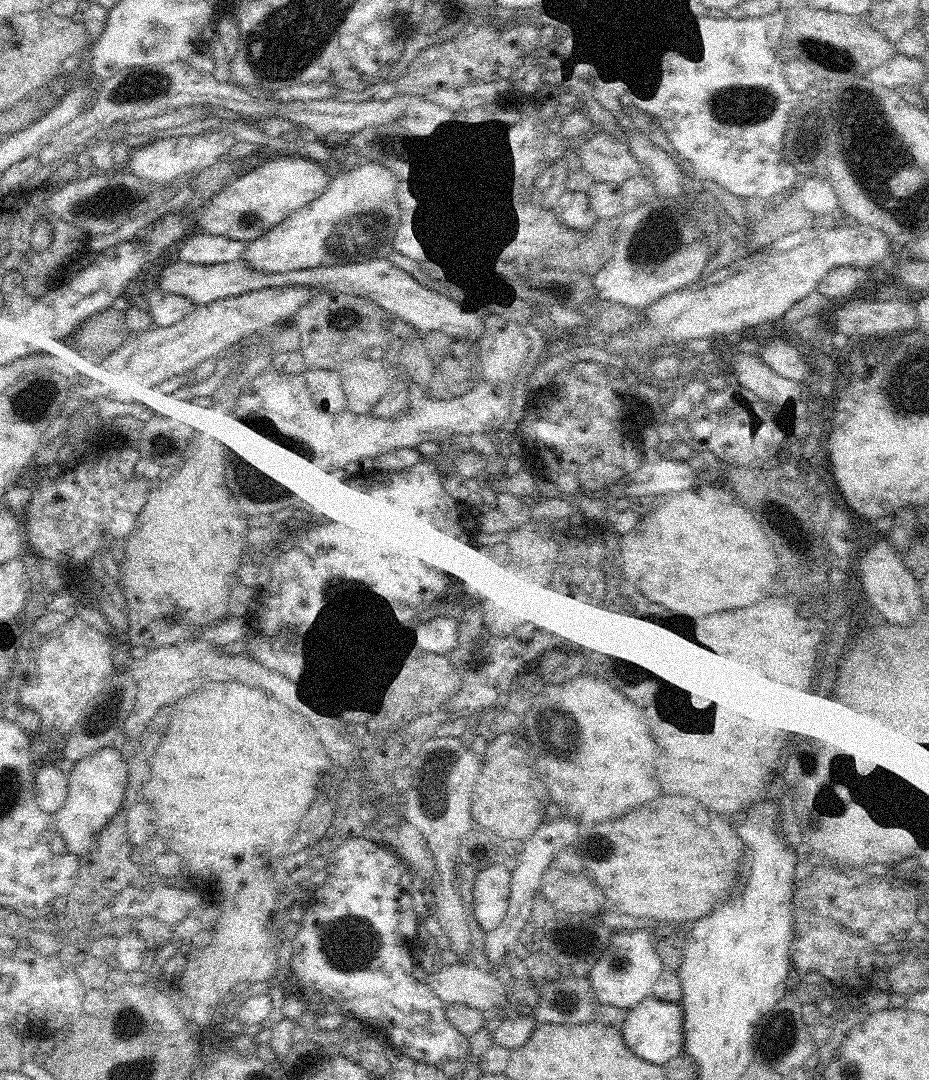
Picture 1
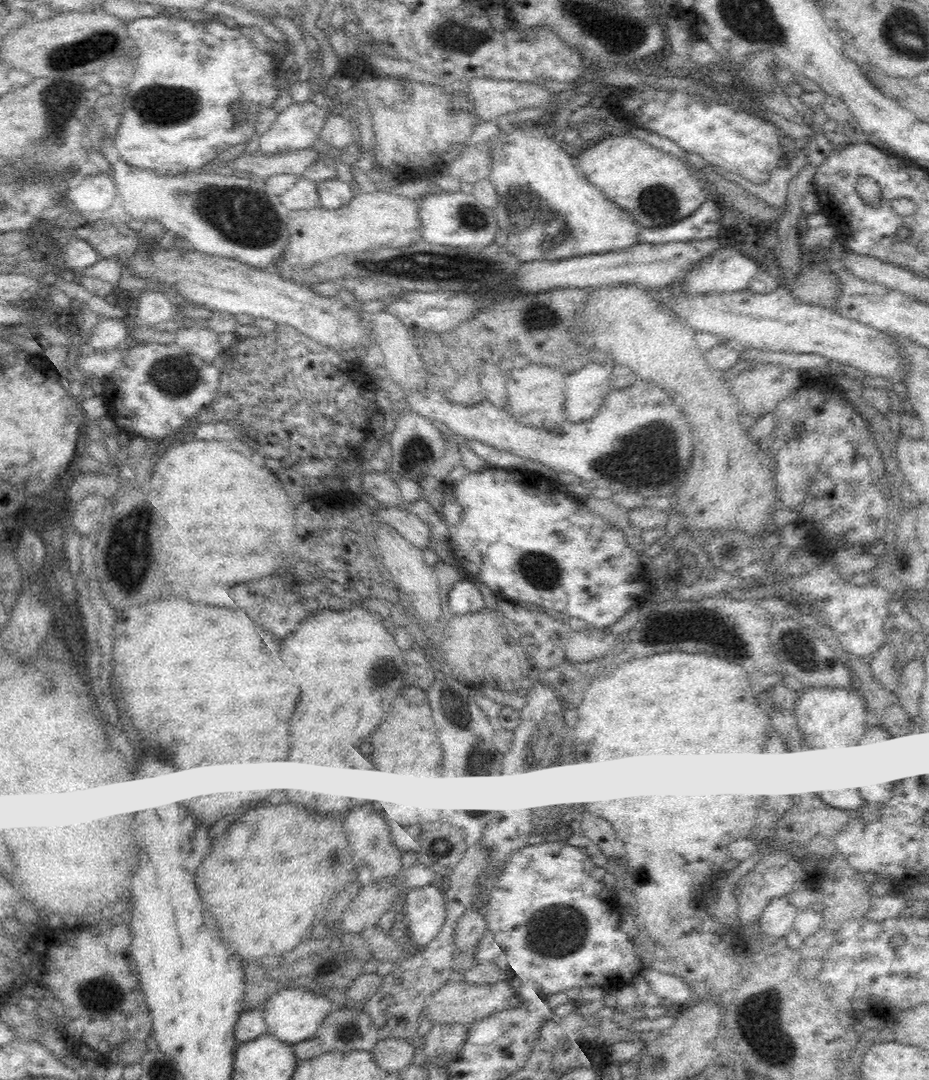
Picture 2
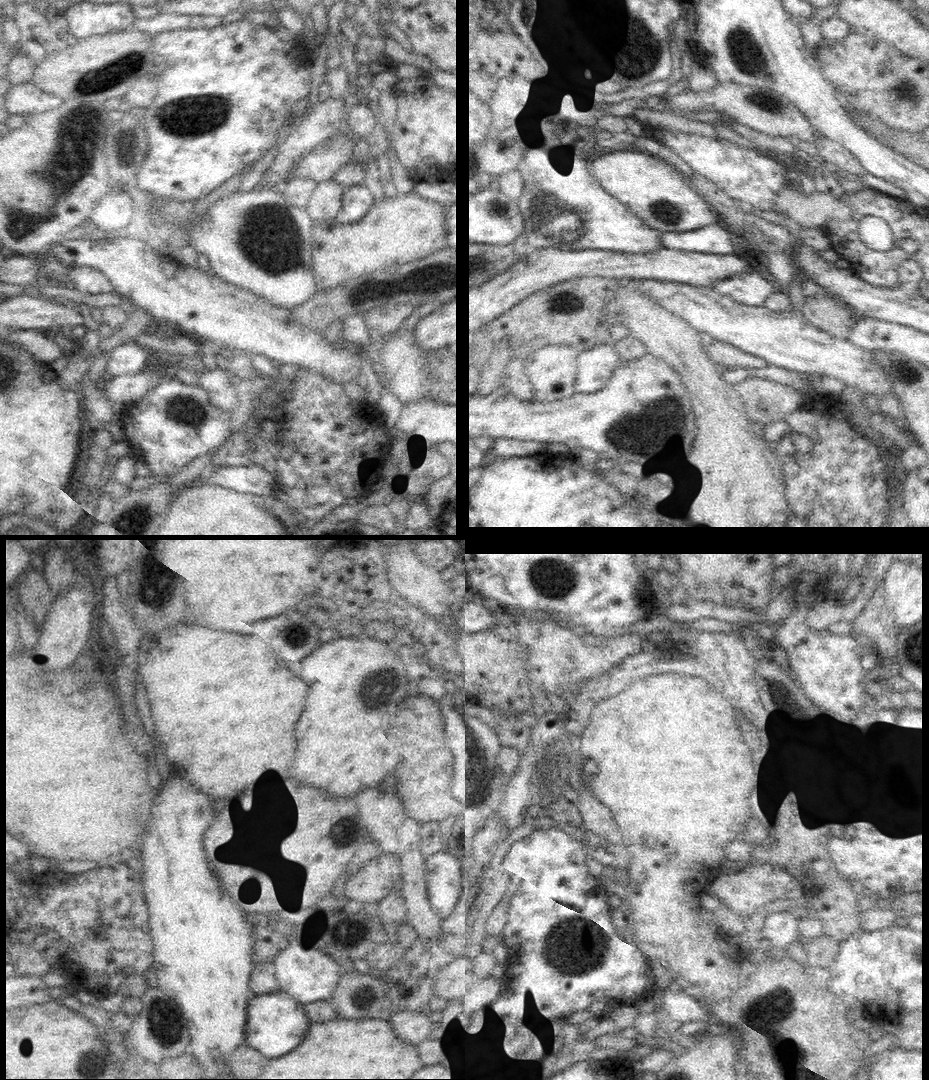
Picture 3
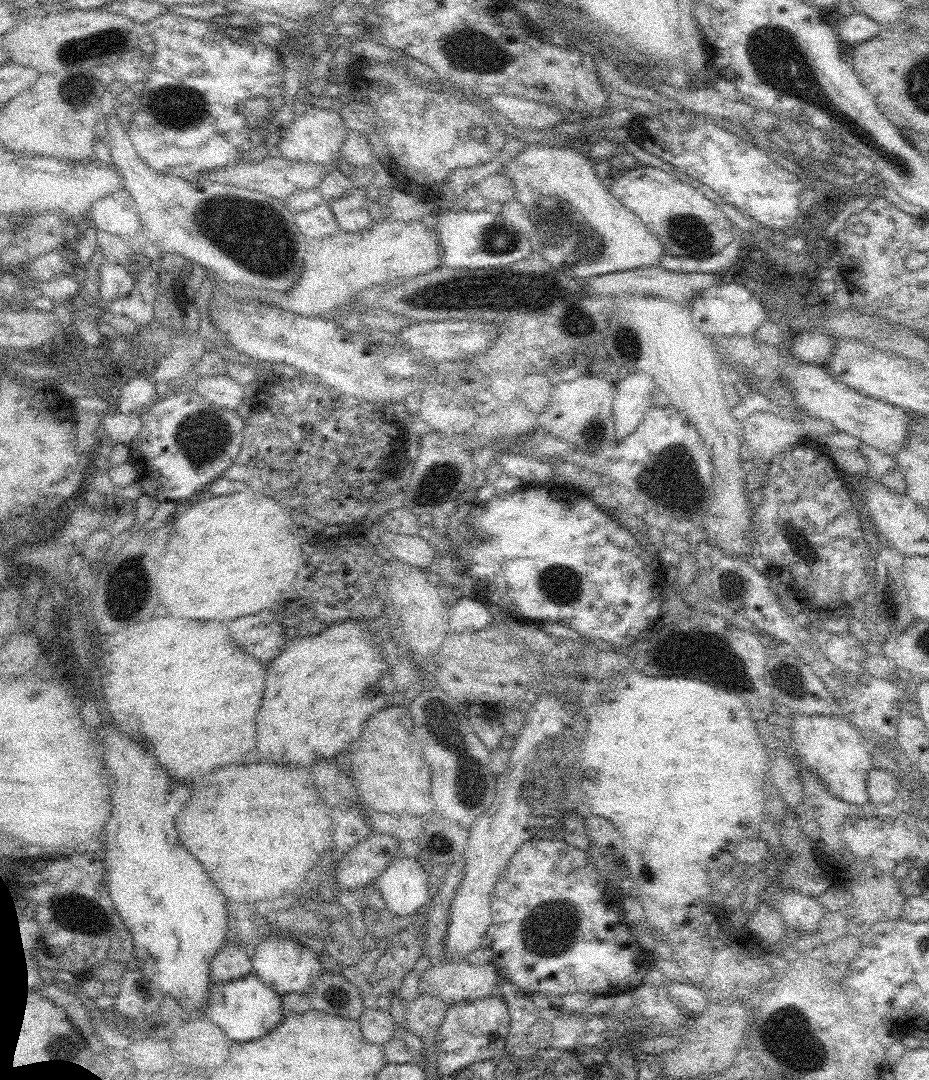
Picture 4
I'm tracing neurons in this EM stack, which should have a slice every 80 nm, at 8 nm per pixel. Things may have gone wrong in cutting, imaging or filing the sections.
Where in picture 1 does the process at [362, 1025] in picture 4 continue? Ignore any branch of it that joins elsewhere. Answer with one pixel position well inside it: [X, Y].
[516, 1029]

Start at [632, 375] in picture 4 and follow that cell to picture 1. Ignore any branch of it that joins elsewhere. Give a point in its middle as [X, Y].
[325, 391]

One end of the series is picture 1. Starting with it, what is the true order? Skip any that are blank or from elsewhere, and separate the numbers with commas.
1, 3, 2, 4

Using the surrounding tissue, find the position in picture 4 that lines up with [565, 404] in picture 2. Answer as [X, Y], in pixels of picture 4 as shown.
[609, 412]

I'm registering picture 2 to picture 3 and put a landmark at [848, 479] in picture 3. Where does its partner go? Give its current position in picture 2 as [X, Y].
[850, 456]

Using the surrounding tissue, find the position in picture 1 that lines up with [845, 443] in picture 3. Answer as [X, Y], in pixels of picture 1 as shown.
[88, 481]

